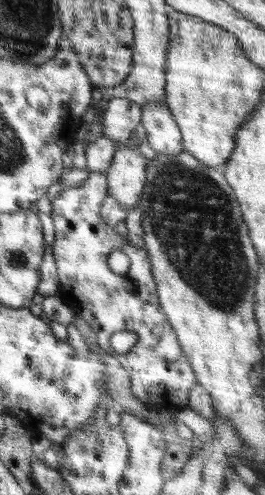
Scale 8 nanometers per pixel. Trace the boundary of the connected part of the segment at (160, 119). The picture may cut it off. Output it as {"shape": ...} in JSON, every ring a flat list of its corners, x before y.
{"shape":[[153,103,142,107,143,114,141,123,146,129,148,145,156,153,166,155,178,155,183,151,181,131,179,130,174,116,165,103]]}

